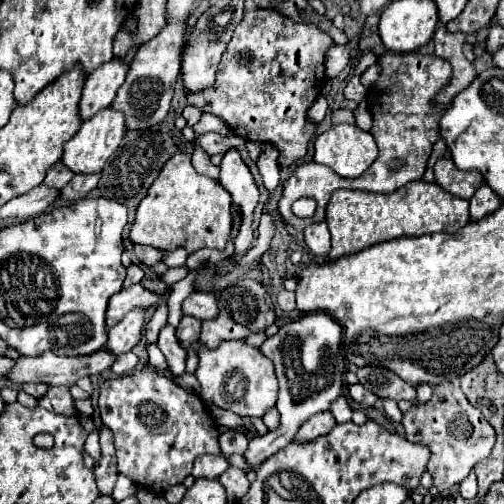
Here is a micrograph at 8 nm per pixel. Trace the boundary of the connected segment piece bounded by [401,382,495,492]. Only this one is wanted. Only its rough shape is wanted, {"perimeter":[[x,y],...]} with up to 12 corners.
{"perimeter":[[441,382],[403,412],[405,436],[429,446],[441,492],[495,446],[495,430],[459,386]]}

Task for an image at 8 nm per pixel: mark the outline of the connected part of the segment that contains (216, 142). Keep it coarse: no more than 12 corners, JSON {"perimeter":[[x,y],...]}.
{"perimeter":[[215,132],[195,136],[209,156],[227,152],[231,138],[221,138]]}

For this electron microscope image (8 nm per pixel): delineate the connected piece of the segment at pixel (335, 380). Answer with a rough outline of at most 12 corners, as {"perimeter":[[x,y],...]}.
{"perimeter":[[315,312],[259,350],[281,424],[251,438],[253,470],[343,394],[341,326]]}

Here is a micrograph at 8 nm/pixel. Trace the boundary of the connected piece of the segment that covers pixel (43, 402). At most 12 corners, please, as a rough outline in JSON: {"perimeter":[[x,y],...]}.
{"perimeter":[[53,386],[39,400],[39,406],[77,414],[69,388]]}

